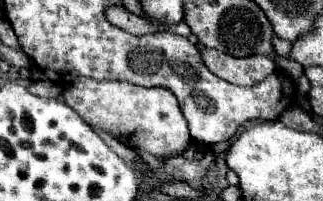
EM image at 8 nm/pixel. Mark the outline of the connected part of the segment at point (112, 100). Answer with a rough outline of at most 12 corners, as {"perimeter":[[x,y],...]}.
{"perimeter":[[76,78],[64,102],[160,160],[192,138],[164,88]]}

